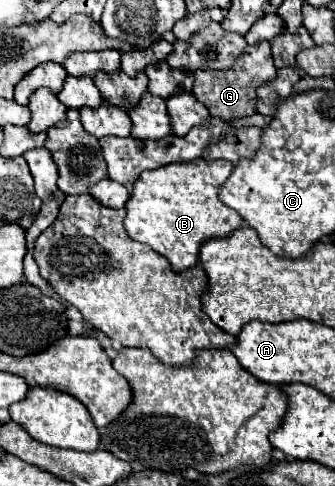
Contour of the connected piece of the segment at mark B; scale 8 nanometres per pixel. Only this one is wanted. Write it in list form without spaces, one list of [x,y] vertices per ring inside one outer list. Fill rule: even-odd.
[[[202,158],[186,164],[168,164],[142,172],[136,180],[130,200],[126,202],[124,228],[136,242],[158,250],[172,264],[174,272],[184,272],[198,264],[200,248],[212,238],[226,238],[242,228],[242,218],[218,198],[218,188],[232,174],[234,164],[228,160],[206,162]]]

